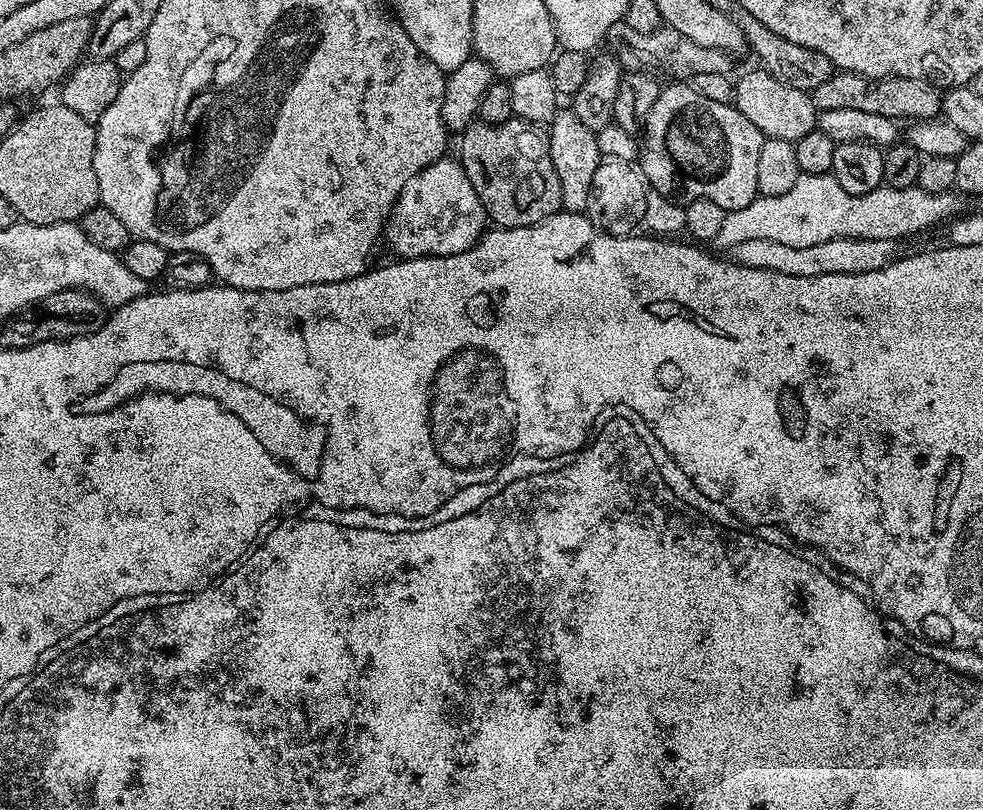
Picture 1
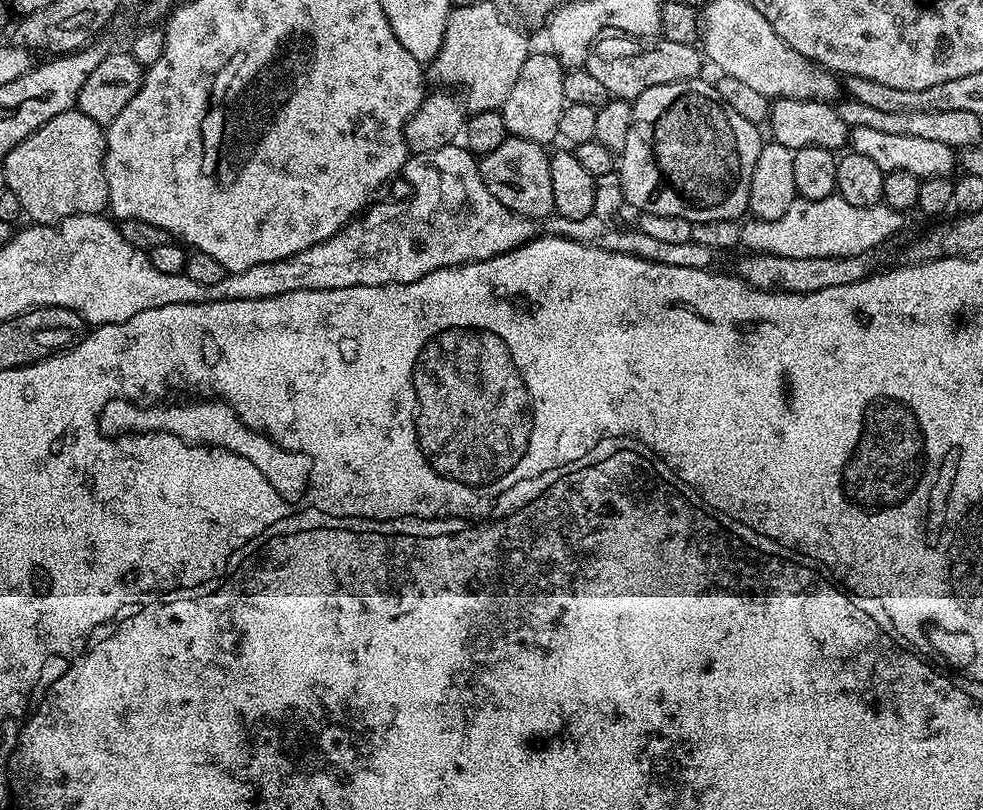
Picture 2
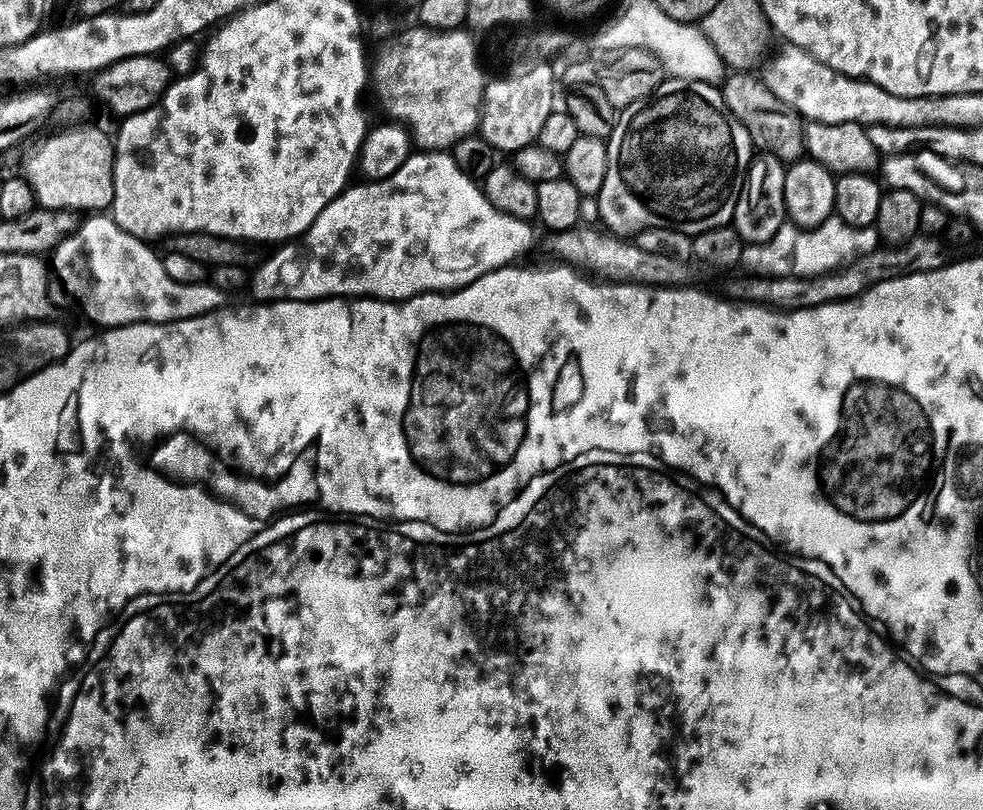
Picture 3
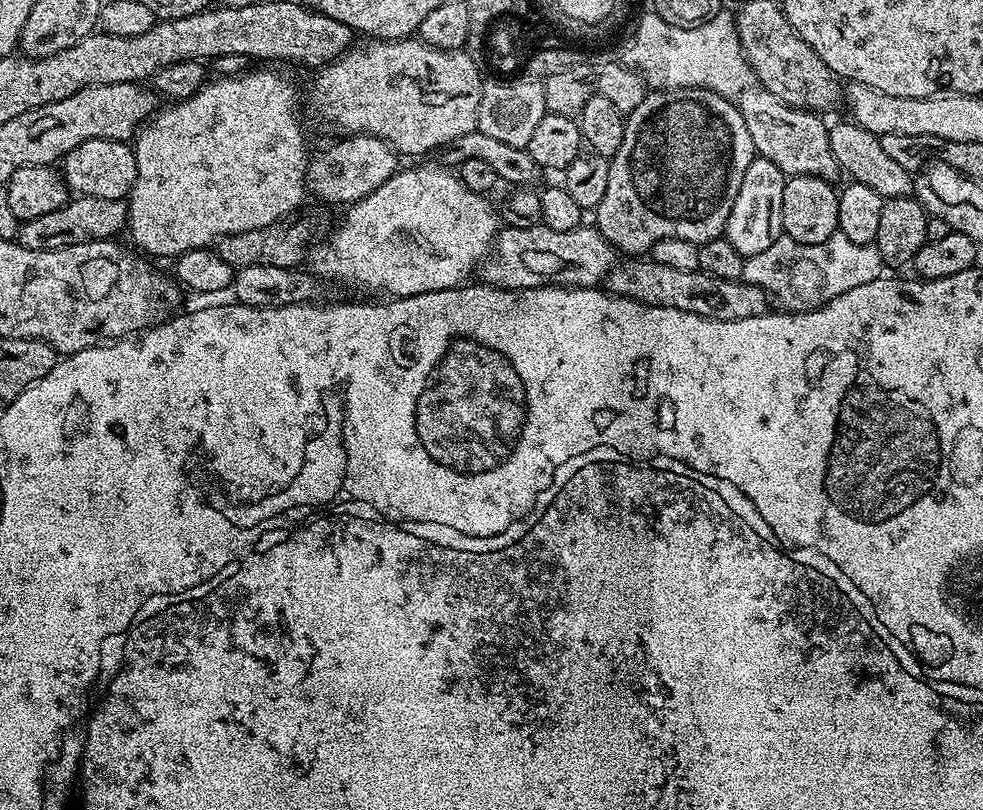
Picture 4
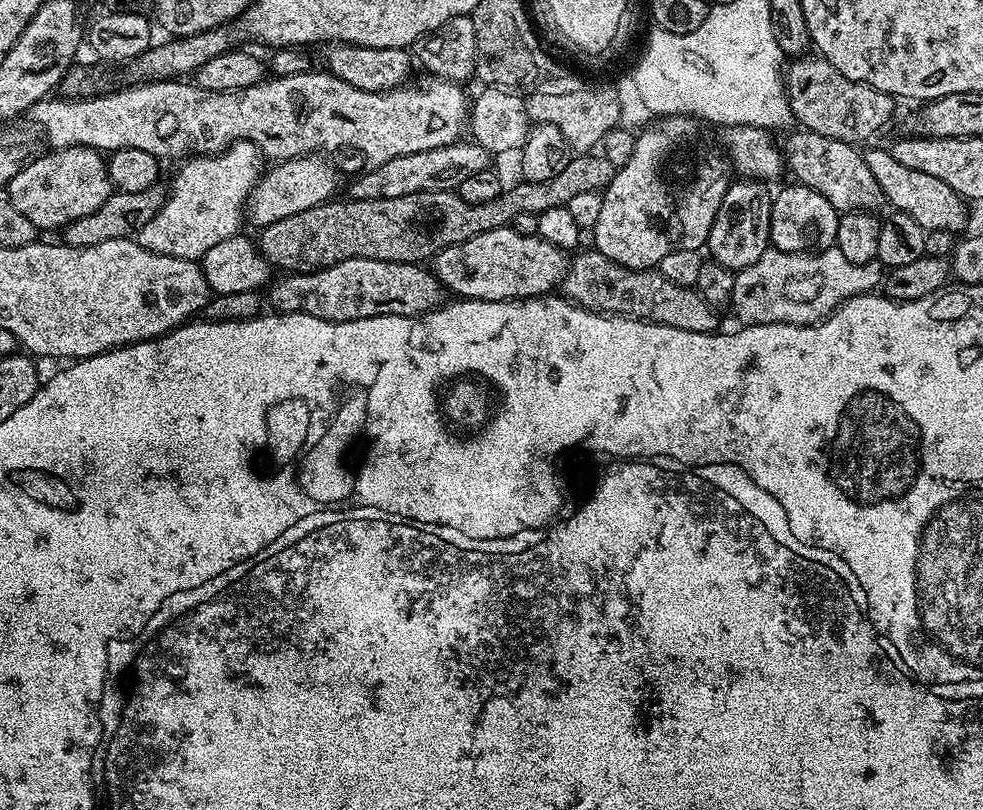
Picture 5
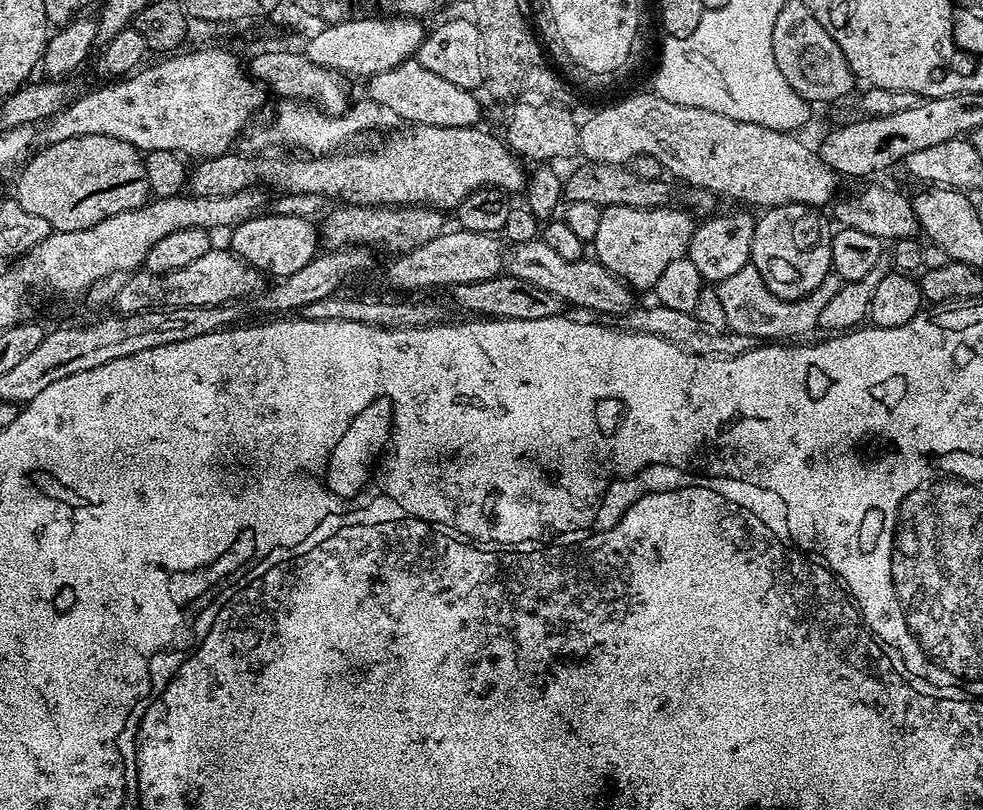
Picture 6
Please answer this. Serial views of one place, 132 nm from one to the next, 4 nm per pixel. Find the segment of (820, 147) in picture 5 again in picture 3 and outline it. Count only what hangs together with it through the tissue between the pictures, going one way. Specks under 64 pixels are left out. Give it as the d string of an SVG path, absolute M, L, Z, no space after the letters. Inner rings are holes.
M736 70L725 75L722 80L722 91L726 106L746 126L753 145L760 152L769 152L771 156L785 162L801 159L805 155L804 124L802 118L793 108L786 106L759 79L752 77L753 73L748 70Z

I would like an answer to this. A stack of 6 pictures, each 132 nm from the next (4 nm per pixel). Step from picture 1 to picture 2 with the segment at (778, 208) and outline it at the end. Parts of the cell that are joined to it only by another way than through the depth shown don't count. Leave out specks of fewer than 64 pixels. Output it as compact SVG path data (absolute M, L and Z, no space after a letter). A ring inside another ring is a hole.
M833 194L822 198L821 200L802 200L797 199L794 202L794 206L790 206L790 210L786 210L786 214L782 214L782 218L777 220L758 220L755 218L749 219L749 224L746 222L740 224L740 243L746 249L749 248L749 253L752 254L778 254L779 256L785 256L786 258L830 258L831 256L853 256L854 254L862 254L862 250L870 250L871 248L878 248L887 245L888 239L903 226L904 220L906 220L905 213L895 212L889 204L879 203L874 206L866 206L865 208L859 208L858 206L850 206L850 202L846 202L839 194Z

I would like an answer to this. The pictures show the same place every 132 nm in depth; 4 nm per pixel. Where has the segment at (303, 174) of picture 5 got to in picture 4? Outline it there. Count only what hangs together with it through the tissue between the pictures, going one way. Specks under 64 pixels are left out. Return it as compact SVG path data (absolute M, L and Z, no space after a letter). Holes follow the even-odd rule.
M359 134L340 138L337 144L329 146L325 152L311 157L308 162L308 178L306 188L320 200L328 204L347 206L356 200L369 196L382 182L386 182L398 170L398 153L386 141L377 136L361 136Z

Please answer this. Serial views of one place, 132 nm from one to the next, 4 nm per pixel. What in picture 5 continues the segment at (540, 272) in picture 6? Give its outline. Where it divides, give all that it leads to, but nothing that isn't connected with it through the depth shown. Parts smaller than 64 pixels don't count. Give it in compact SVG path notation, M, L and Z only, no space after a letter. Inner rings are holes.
M577 251L571 257L562 285L563 295L581 308L610 316L649 320L652 324L669 324L678 330L715 332L721 327L721 313L708 304L695 287L678 286L656 268L622 266L601 252L584 251Z

